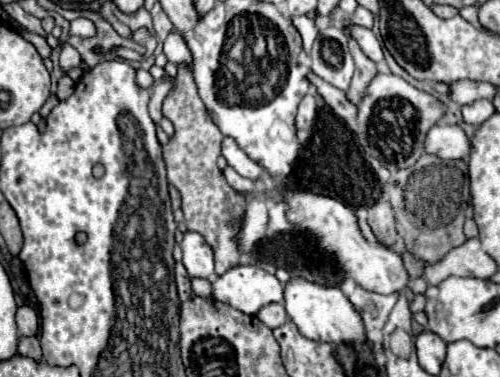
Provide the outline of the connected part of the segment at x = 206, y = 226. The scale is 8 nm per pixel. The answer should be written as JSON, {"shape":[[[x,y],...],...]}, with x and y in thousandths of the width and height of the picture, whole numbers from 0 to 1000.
{"shape":[[[356,170],[352,228],[328,265],[328,308],[348,329],[348,361],[324,387],[328,430],[336,451],[336,483],[364,515],[364,562],[372,605],[408,626],[432,674],[432,727],[444,732],[452,716],[480,706],[480,647],[476,615],[488,589],[492,520],[472,509],[432,440],[440,414],[440,377],[448,355],[424,324],[412,281],[404,276],[384,186],[376,170]]]}

